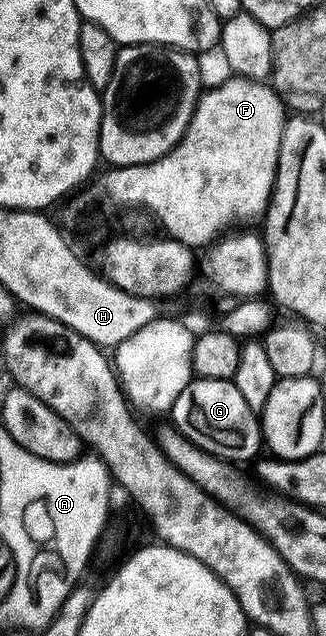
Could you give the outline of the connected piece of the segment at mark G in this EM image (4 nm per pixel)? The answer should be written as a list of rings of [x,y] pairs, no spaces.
[[[195,377],[171,404],[169,417],[175,420],[172,421],[174,428],[187,440],[223,461],[240,463],[239,461],[247,461],[250,457],[260,456],[260,418],[256,410],[251,409],[249,403],[245,403],[245,398],[241,396],[241,391],[237,391],[234,380]]]

